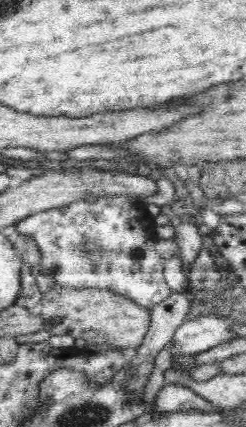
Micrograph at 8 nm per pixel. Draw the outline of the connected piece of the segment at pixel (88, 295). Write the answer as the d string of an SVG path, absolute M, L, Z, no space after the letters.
M55 283L43 293L40 302L40 314L47 323L49 334L68 333L75 339L85 339L88 344L108 343L128 352L142 345L153 322L151 307L143 306L129 294L109 286L61 286Z

